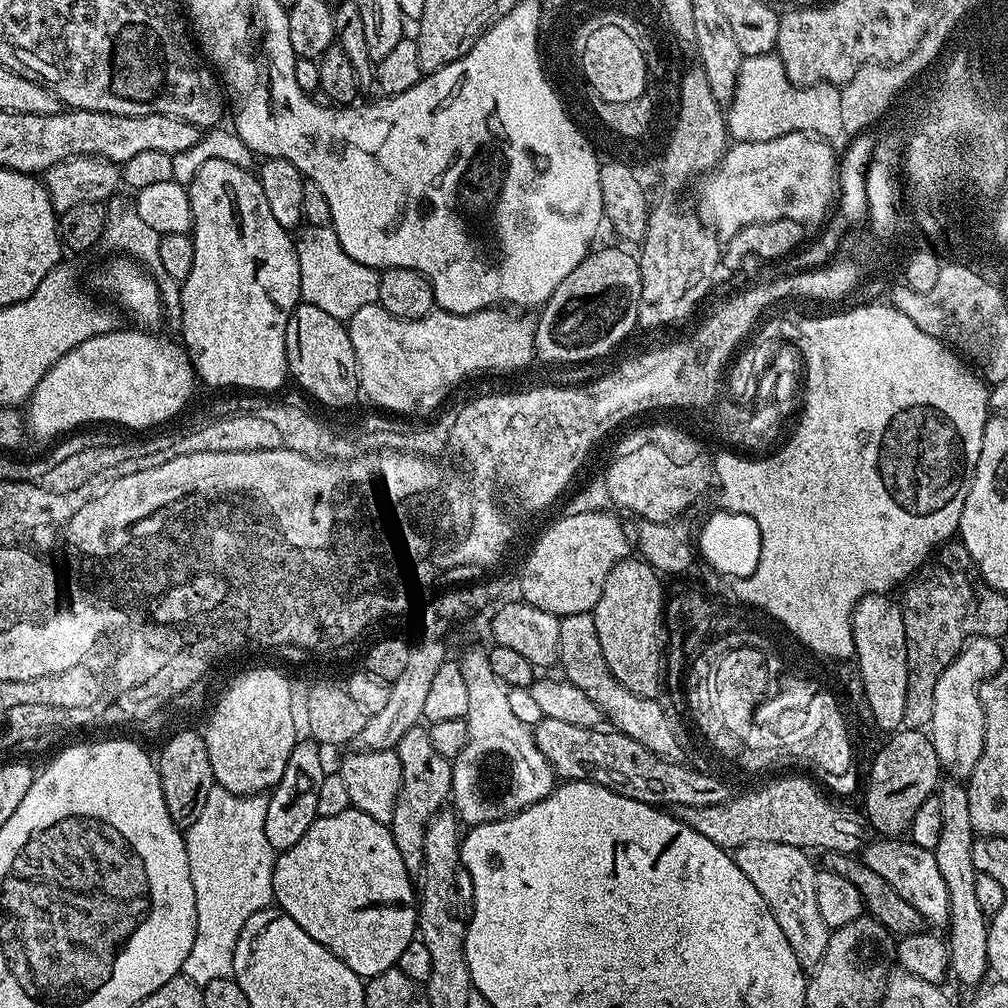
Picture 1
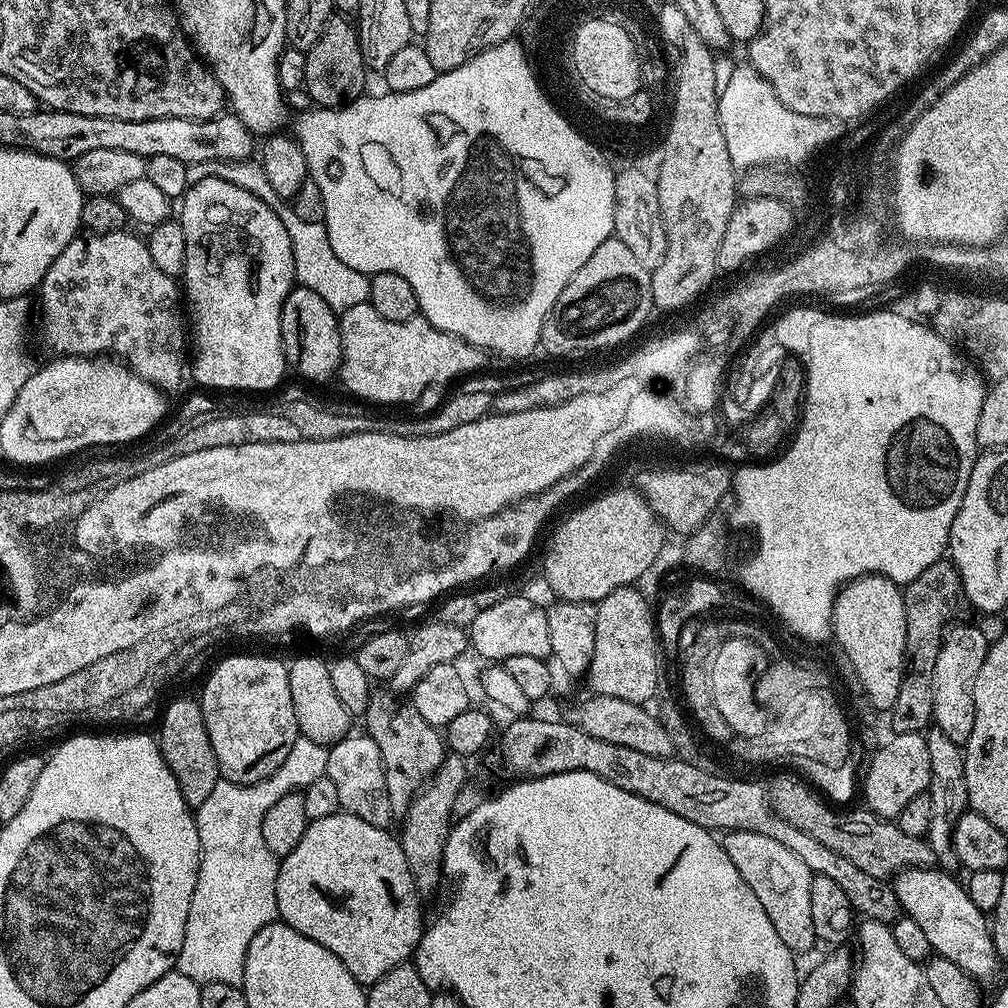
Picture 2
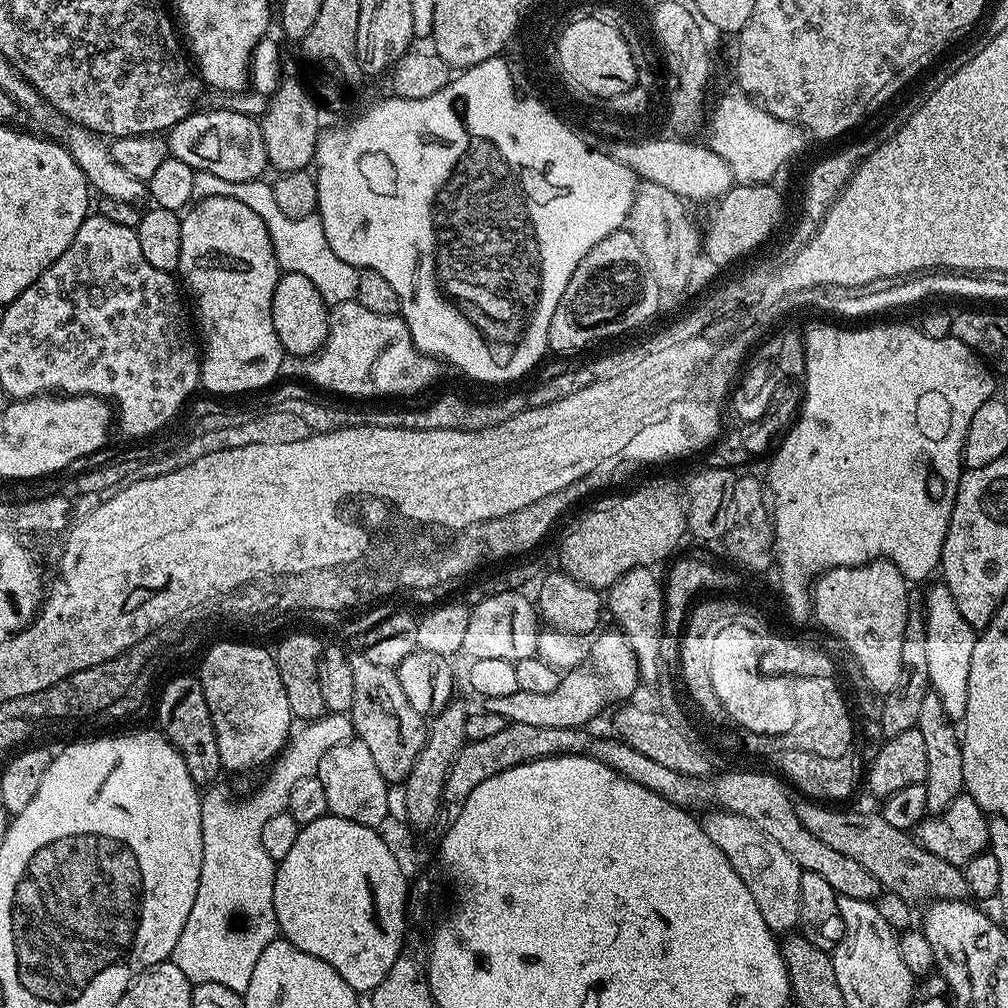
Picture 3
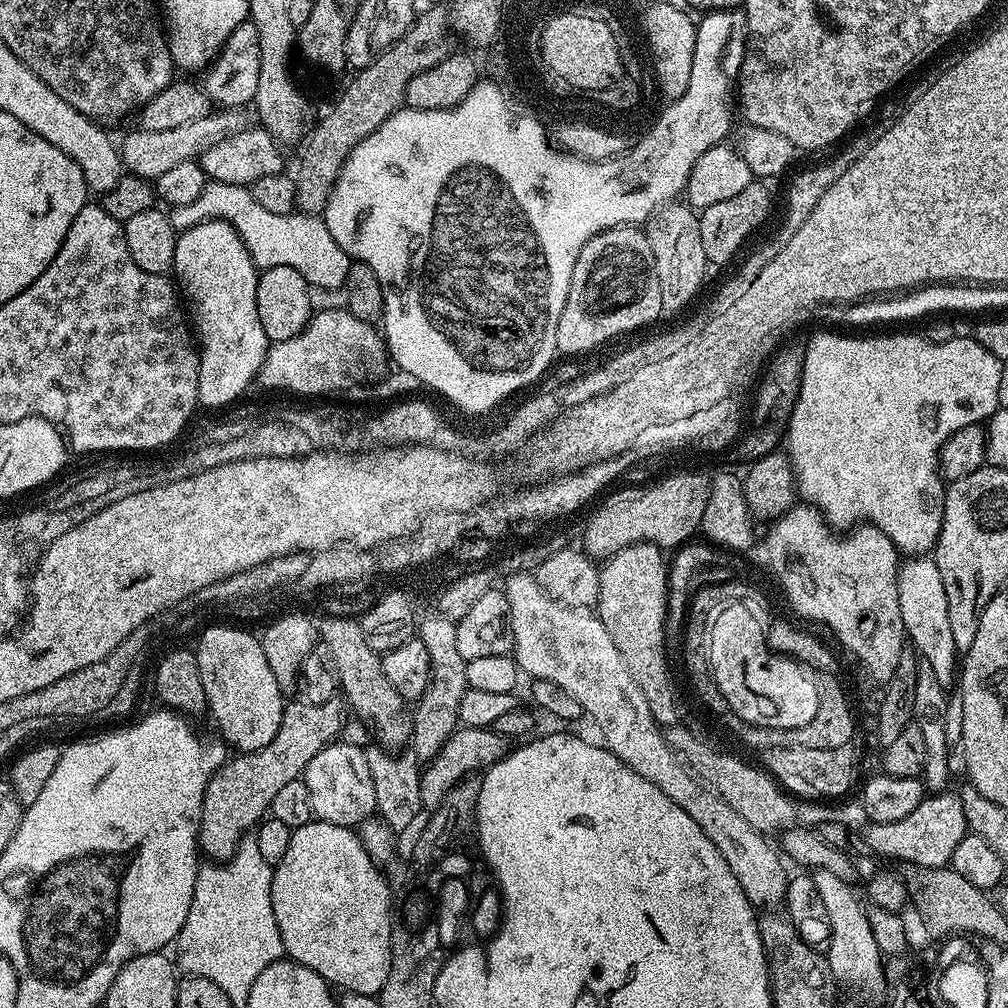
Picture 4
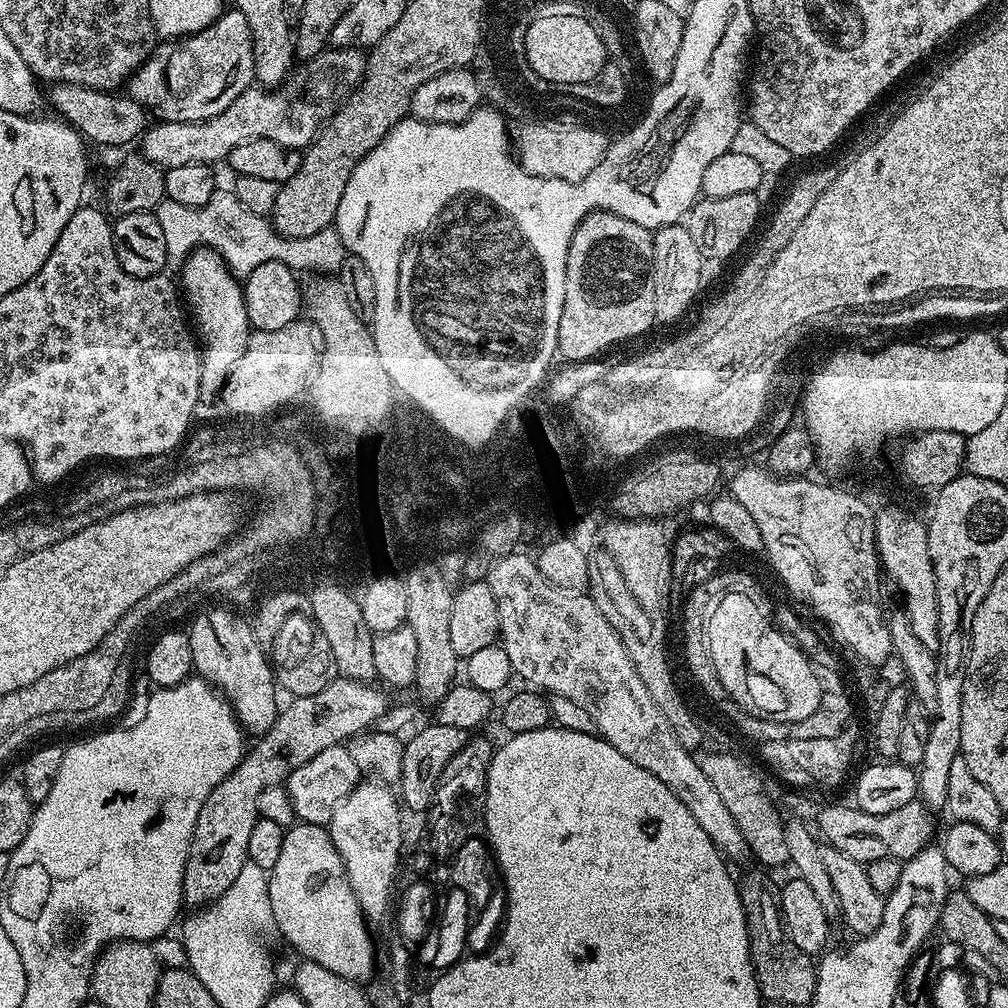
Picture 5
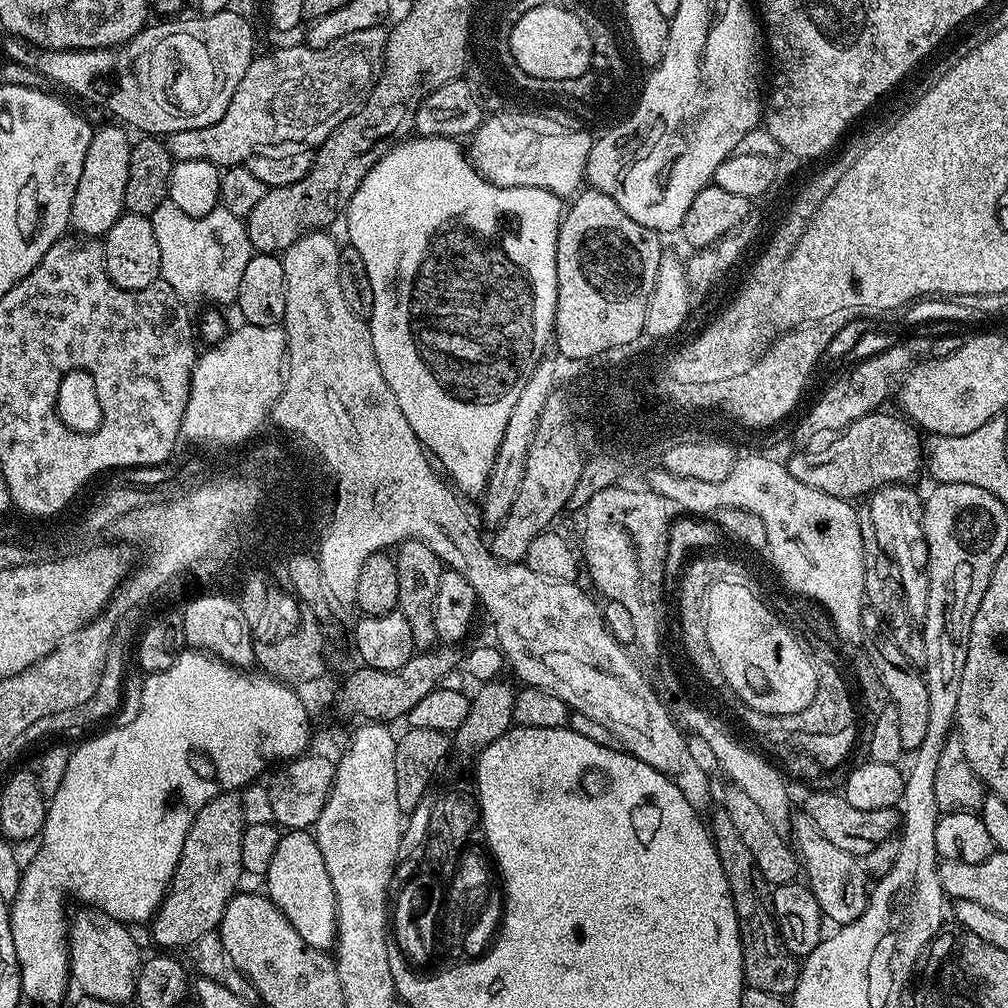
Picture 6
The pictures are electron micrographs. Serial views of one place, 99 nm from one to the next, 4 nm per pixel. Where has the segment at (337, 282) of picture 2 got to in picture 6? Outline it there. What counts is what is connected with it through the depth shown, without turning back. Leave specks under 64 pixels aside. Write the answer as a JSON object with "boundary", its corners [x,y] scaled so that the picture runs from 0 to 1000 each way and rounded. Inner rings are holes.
{"boundary":[[[168,197],[151,210],[149,217],[153,236],[157,236],[159,277],[166,280],[169,288],[188,304],[201,298],[207,298],[210,304],[229,303],[236,292],[236,280],[240,280],[244,260],[252,253],[245,221],[221,204],[215,204],[200,216],[188,216],[188,212],[181,212]]]}

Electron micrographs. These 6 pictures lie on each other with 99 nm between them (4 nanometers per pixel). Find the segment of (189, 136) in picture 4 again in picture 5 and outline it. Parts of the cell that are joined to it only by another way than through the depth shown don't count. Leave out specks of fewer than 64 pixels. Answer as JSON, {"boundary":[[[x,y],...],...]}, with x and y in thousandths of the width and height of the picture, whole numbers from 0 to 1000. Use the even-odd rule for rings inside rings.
{"boundary":[[[326,47],[310,59],[301,61],[277,87],[269,89],[261,85],[245,87],[243,91],[236,93],[236,97],[232,97],[232,101],[228,101],[228,105],[224,105],[224,109],[220,109],[220,113],[216,113],[212,117],[196,121],[169,121],[165,119],[155,121],[155,124],[152,122],[141,135],[142,153],[145,157],[149,157],[149,161],[166,169],[173,165],[213,164],[214,159],[225,160],[226,154],[233,147],[240,145],[240,141],[248,141],[249,139],[267,139],[268,141],[276,141],[285,147],[301,149],[309,143],[313,132],[324,123],[334,107],[357,84],[357,78],[361,76],[364,64],[365,57],[358,49]]]}

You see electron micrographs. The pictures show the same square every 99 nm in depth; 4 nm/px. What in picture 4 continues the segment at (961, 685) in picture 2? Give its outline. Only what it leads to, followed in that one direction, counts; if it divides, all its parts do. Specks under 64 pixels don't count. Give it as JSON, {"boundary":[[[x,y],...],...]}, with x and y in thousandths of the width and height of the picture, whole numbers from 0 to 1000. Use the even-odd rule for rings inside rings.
{"boundary":[[[920,551],[898,555],[891,569],[891,591],[897,625],[904,642],[912,648],[916,658],[924,661],[931,677],[943,680],[943,675],[945,678],[950,671],[950,648],[946,641],[946,625],[942,625],[938,585],[935,581],[935,569],[928,555]]]}

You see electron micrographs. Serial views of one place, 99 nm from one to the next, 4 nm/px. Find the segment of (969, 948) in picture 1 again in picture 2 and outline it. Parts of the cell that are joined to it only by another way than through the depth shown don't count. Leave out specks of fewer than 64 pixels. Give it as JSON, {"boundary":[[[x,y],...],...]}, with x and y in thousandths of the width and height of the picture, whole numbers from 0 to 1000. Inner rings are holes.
{"boundary":[[[931,721],[920,723],[919,745],[923,747],[923,823],[919,830],[921,838],[927,843],[932,860],[944,863],[949,860],[946,843],[946,819],[954,808],[961,805],[958,788],[958,760],[956,759],[956,743],[946,737]]]}

